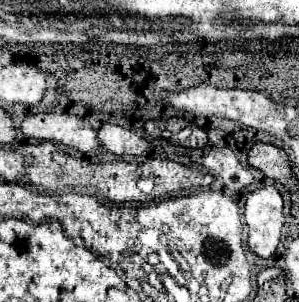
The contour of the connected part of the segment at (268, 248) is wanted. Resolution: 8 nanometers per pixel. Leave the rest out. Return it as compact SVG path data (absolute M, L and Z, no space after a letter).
M269 185L247 193L245 221L249 225L249 247L259 257L271 257L283 227L283 197Z

